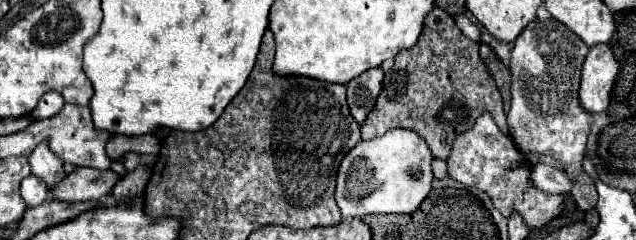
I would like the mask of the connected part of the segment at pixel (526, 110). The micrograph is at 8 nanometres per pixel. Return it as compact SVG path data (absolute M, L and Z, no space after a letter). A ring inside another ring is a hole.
M555 18L527 24L527 28L515 38L511 50L511 110L507 124L513 142L521 150L535 152L557 160L567 178L573 182L571 196L577 206L587 212L597 204L597 190L593 178L583 170L583 158L587 154L587 138L593 124L593 114L583 110L579 100L581 68L589 46ZM545 74L545 78L541 78Z

